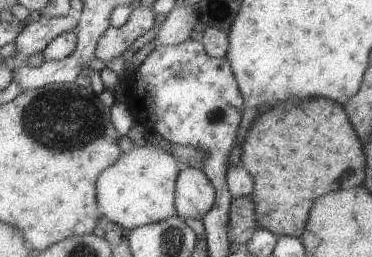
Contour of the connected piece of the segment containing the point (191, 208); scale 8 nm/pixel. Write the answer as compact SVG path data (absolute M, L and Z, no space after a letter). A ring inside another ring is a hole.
M186 167L177 180L175 200L178 216L203 220L217 197L216 187L204 169Z

